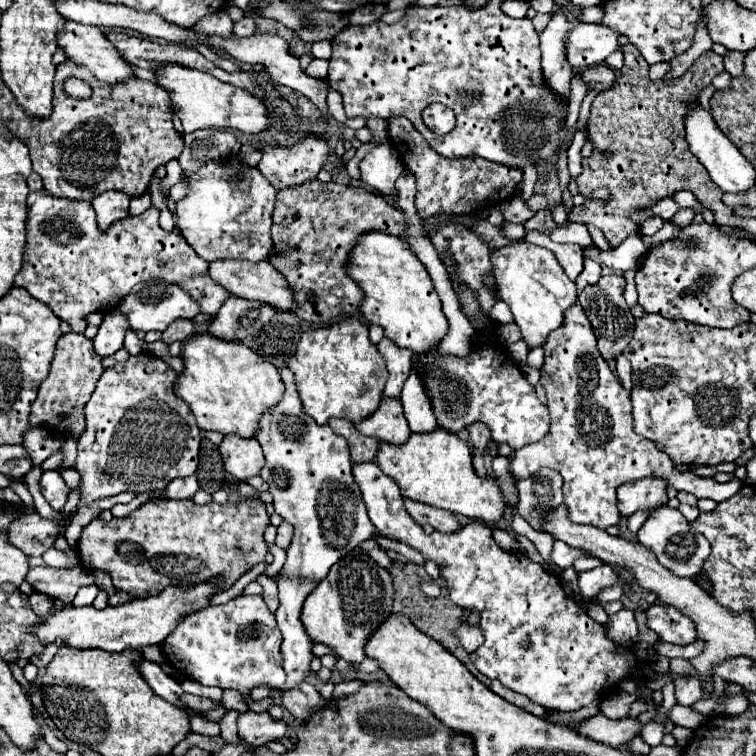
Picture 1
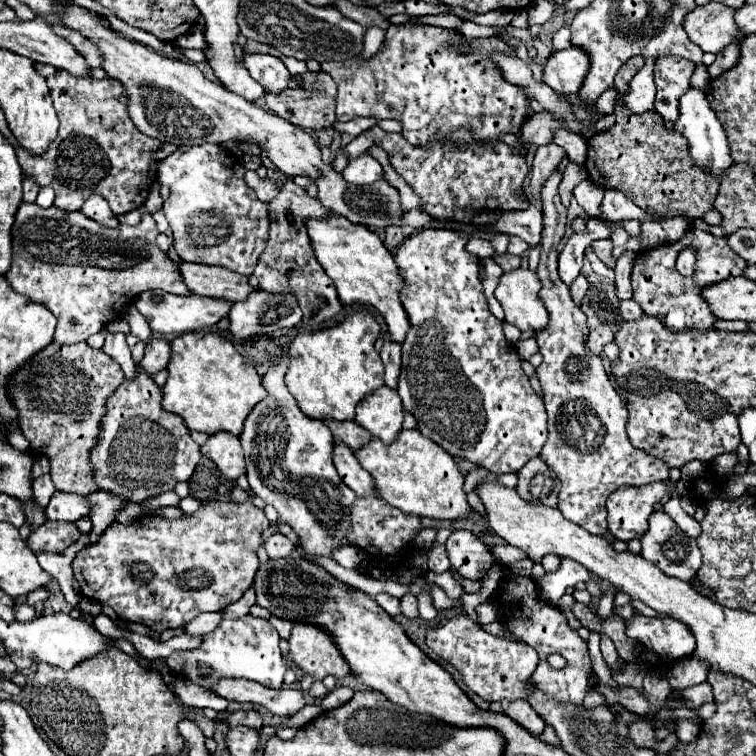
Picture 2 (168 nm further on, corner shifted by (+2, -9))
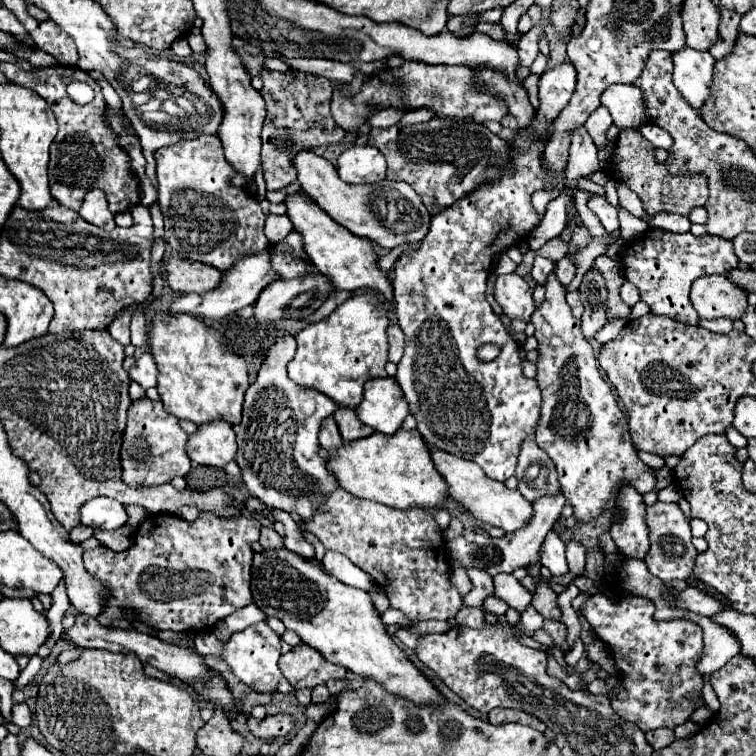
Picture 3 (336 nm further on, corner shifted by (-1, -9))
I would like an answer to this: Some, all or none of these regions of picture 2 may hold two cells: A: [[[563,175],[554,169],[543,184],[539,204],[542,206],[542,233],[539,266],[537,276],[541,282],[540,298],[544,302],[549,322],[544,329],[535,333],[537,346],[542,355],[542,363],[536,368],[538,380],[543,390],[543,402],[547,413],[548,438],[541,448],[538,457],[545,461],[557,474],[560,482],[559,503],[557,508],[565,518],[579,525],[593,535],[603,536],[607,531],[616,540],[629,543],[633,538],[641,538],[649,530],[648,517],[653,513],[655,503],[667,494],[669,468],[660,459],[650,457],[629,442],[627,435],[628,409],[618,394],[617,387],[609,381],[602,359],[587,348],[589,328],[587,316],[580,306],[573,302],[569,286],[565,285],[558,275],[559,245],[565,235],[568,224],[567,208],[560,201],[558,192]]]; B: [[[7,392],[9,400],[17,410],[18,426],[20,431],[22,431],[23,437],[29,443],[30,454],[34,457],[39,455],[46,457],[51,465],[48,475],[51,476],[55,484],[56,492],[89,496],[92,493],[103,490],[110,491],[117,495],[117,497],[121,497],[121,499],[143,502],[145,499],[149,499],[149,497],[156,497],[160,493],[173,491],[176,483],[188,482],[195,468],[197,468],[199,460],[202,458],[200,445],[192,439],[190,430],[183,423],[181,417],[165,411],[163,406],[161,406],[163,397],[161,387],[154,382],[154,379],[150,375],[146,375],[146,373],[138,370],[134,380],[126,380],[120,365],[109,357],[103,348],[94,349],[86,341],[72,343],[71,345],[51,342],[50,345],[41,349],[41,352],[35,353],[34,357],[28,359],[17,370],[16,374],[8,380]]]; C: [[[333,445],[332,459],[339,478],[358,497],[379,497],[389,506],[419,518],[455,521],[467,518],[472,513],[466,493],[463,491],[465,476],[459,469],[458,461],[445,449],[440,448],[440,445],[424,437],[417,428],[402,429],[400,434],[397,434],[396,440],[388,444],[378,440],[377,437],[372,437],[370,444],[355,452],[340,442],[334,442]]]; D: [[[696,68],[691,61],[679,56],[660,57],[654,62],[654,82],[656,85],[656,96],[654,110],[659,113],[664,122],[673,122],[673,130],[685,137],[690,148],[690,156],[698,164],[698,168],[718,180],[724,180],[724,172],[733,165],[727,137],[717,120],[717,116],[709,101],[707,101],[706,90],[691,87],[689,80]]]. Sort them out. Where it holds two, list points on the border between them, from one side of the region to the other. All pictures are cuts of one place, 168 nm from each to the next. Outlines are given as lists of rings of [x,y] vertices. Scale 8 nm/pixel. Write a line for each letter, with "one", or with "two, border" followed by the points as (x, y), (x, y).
A: two, border (666, 481), (657, 480), (642, 486), (625, 485), (617, 488), (605, 501), (608, 530)
B: two, border (124, 378), (105, 401), (99, 436), (89, 451), (93, 481), (100, 489)
C: two, border (354, 452), (358, 463), (370, 475), (375, 491), (379, 496)
D: two, border (689, 85), (688, 89), (678, 98), (679, 114), (675, 123)

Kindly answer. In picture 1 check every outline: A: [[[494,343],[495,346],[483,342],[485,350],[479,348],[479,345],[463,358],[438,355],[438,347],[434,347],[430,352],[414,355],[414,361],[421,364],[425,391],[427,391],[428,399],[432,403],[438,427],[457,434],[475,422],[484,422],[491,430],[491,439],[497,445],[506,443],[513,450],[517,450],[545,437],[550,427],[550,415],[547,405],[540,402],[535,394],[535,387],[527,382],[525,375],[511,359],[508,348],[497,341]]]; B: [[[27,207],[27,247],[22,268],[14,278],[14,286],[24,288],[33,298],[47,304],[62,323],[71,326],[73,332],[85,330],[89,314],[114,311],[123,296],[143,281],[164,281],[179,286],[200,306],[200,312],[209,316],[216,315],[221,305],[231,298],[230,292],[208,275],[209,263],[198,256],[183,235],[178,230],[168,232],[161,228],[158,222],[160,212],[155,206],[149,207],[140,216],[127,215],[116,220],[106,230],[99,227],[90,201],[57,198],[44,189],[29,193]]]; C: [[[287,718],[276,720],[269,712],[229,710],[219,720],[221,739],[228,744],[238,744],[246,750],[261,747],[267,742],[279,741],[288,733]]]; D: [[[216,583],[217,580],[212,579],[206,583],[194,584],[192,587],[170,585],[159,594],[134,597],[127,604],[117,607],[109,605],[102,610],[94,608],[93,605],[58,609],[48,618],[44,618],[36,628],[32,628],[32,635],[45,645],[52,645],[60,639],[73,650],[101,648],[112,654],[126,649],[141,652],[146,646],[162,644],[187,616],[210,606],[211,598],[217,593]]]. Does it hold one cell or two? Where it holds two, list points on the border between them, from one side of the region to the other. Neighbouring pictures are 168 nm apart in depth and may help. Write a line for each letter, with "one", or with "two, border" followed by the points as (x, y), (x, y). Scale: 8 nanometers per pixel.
A: one
B: one
C: two, border (240, 713), (236, 720), (238, 735), (251, 747)
D: one

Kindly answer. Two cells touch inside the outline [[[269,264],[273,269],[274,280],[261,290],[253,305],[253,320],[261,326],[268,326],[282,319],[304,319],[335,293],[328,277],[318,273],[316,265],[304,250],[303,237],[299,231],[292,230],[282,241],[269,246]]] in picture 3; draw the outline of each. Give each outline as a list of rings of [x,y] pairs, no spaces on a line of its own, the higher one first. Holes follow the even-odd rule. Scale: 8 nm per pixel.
[[[296,230],[269,246],[269,264],[275,280],[293,280],[318,273],[316,265],[304,250],[302,234]]]
[[[321,273],[313,276],[298,277],[293,280],[272,280],[267,287],[261,290],[253,305],[253,320],[261,326],[282,321],[282,319],[304,319],[312,315],[322,305],[328,296],[335,293],[333,285],[329,284],[328,277]]]

